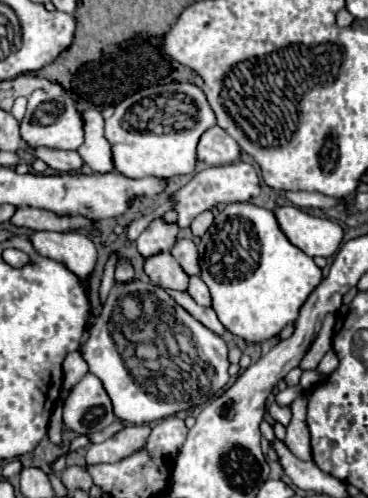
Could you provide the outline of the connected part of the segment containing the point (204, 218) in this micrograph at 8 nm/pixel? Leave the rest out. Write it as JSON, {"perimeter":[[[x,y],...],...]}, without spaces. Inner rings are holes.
{"perimeter":[[[204,211],[204,213],[200,213],[200,215],[198,215],[198,217],[192,221],[192,225],[190,225],[192,233],[194,233],[196,237],[202,237],[202,235],[208,231],[208,227],[210,227],[212,219],[214,219],[212,211]]]}

